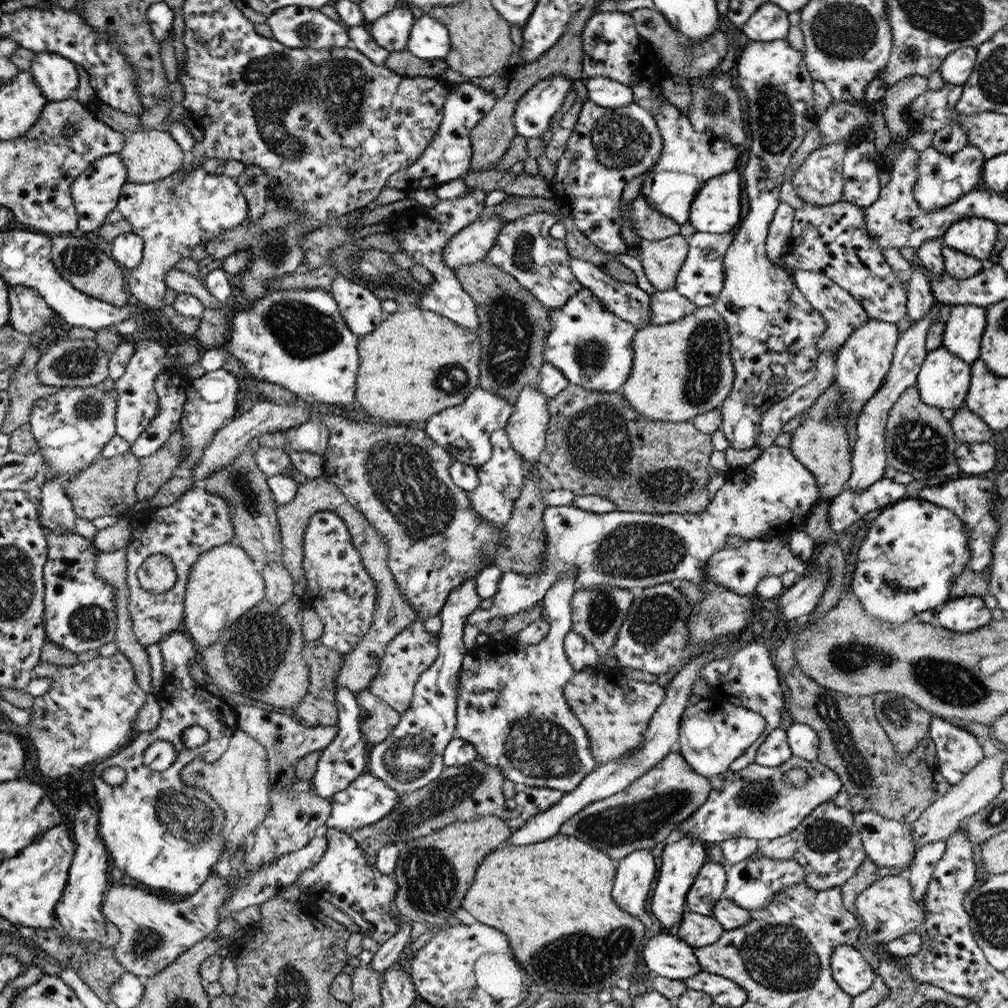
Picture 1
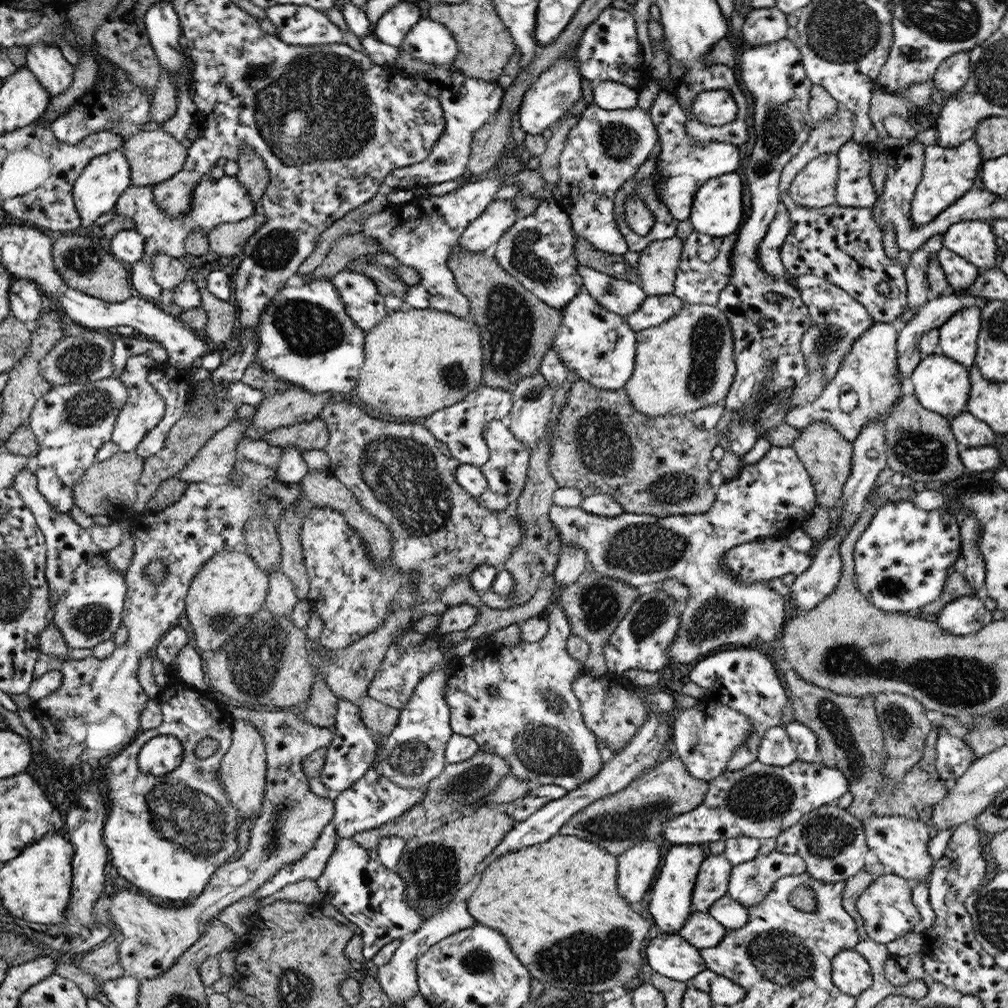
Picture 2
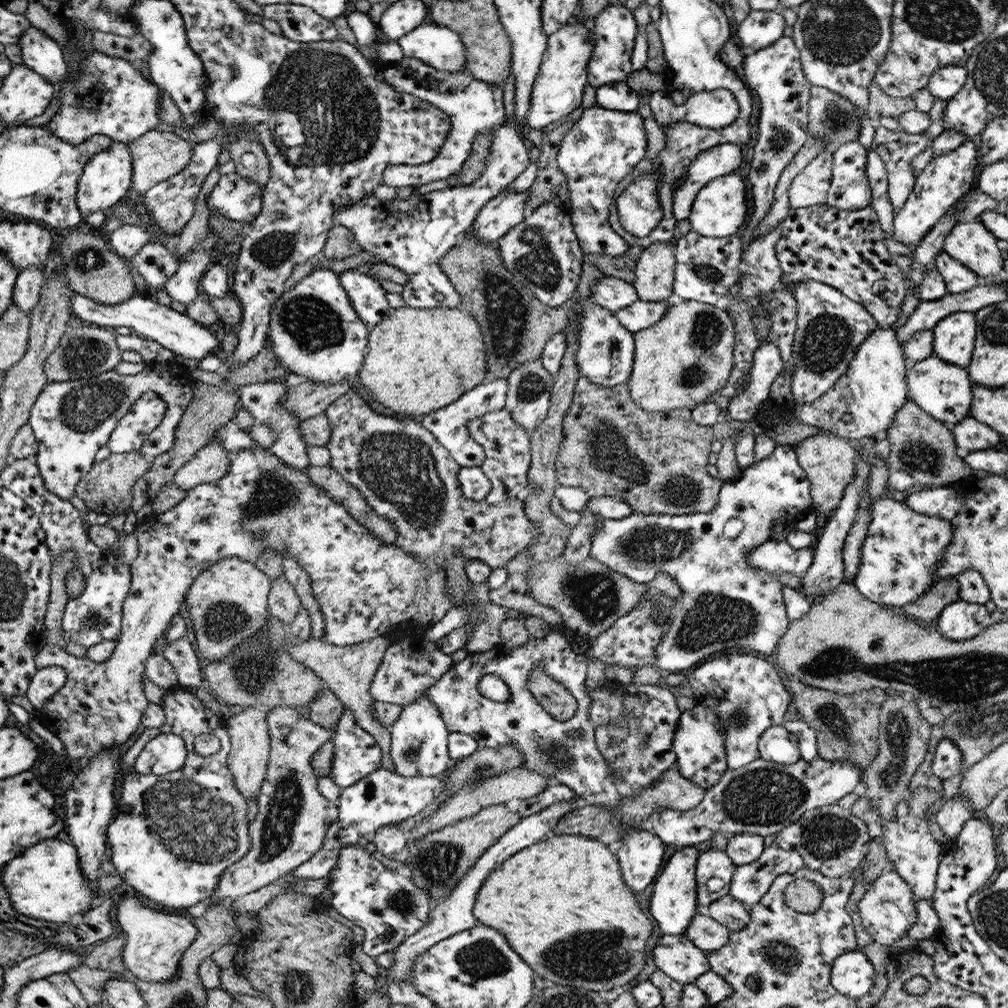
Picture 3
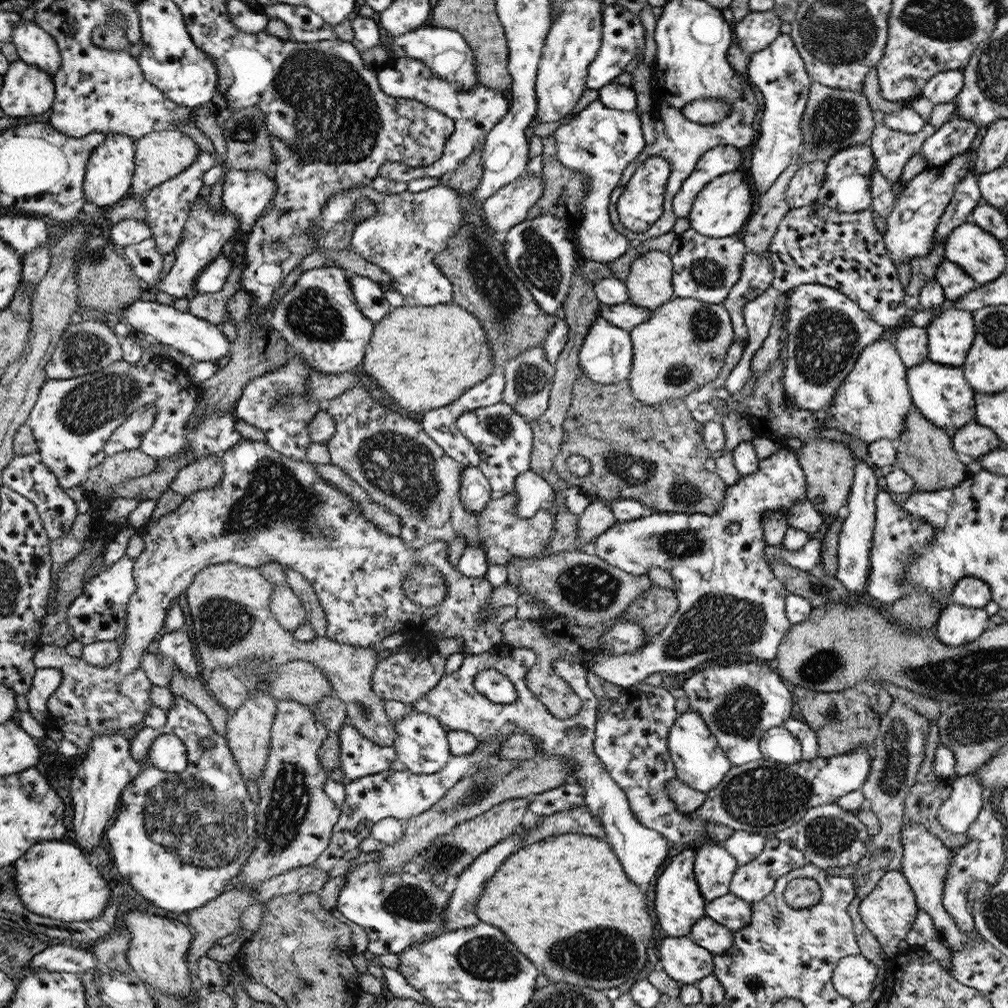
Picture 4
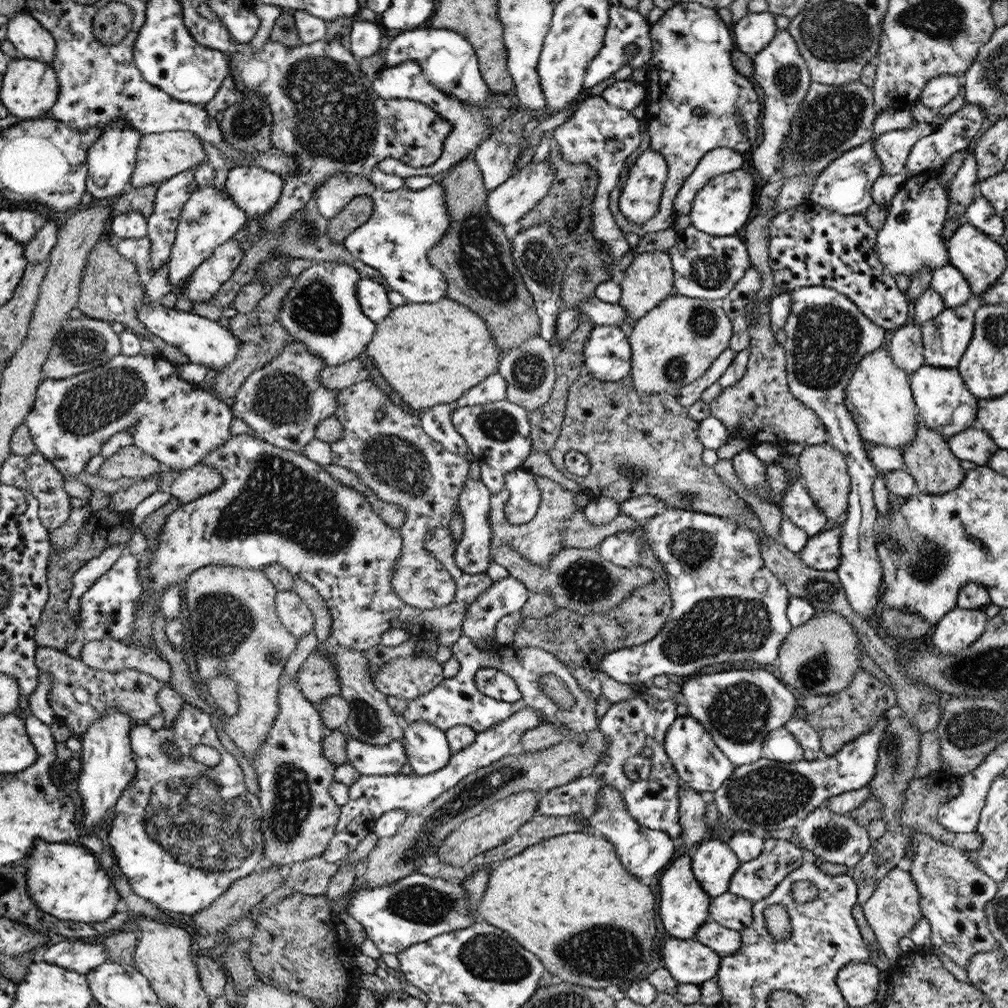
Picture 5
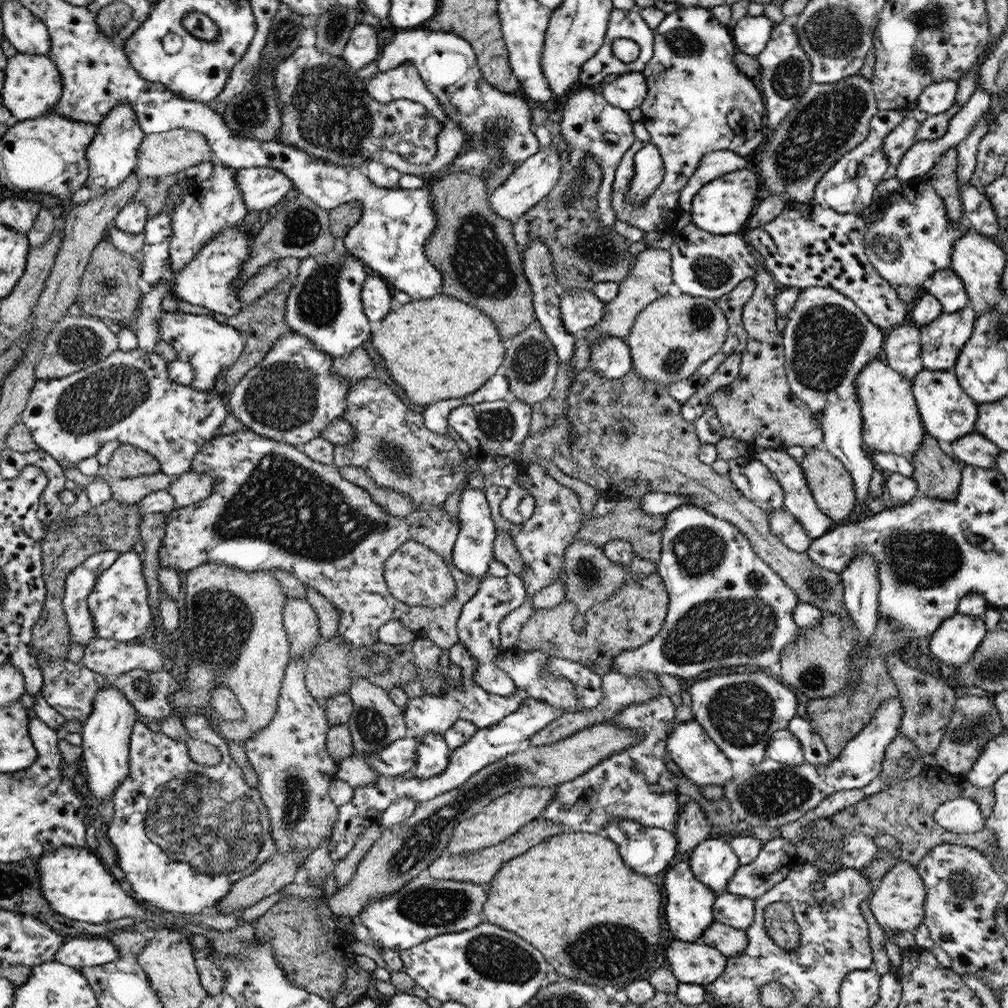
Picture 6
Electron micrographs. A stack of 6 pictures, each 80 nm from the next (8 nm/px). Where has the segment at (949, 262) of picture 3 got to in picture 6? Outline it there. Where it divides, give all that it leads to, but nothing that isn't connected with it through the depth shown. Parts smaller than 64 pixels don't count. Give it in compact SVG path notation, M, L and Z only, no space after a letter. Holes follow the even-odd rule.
M948 267L936 270L926 284L927 292L936 297L944 313L951 313L966 307L969 296L960 277Z

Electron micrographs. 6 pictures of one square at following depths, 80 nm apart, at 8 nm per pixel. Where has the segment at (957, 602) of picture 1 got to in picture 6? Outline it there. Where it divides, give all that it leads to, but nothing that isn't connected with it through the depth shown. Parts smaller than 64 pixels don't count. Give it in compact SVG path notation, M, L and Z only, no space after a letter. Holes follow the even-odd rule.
M957 612L944 619L932 633L930 650L944 664L959 667L973 657L986 633L984 618Z

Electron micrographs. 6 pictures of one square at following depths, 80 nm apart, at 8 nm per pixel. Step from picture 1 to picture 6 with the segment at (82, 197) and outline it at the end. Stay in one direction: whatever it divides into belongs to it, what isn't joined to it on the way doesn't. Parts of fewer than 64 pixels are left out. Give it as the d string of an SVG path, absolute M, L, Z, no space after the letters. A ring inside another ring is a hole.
M127 102L116 104L116 107L106 115L97 129L97 135L87 149L90 176L86 185L92 190L93 195L104 194L108 190L119 188L127 177L131 176L138 168L138 150L146 136L136 119L136 112Z

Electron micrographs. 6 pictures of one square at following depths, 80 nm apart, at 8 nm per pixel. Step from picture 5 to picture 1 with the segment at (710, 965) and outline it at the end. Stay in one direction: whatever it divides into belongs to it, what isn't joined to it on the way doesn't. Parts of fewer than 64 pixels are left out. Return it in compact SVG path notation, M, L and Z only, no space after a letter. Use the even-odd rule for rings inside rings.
M670 931L655 935L644 948L644 961L653 976L686 981L702 971L694 948Z

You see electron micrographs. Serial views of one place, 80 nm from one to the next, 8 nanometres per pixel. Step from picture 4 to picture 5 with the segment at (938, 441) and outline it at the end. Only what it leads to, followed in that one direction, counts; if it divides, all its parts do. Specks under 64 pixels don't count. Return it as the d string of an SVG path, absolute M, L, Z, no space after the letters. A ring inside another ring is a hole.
M918 420L916 438L901 449L906 471L916 482L916 487L926 494L948 494L964 481L966 464L950 451L947 439L935 430L929 429L922 420Z

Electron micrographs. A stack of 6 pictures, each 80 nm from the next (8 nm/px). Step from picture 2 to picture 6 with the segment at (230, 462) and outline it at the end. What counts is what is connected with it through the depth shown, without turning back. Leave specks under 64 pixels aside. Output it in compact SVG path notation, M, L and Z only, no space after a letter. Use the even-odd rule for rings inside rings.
M189 471L180 475L165 492L174 498L175 507L179 509L192 506L192 504L196 505L200 500L212 495L212 485L214 485L212 476Z

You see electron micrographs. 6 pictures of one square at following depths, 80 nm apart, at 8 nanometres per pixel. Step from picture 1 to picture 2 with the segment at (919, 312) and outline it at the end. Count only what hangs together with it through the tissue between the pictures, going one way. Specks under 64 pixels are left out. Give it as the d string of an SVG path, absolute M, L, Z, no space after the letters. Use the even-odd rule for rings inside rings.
M937 234L922 244L916 253L912 253L910 263L904 268L909 308L918 310L932 297L927 281L927 266L929 258L936 256L942 248L943 234Z

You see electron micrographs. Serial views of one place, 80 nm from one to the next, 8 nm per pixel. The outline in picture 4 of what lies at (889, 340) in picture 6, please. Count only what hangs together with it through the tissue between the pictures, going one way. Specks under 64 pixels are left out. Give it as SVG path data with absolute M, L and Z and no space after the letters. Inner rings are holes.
M906 324L906 328L900 331L894 344L908 369L927 359L929 355L927 336L925 328L918 328L911 324Z

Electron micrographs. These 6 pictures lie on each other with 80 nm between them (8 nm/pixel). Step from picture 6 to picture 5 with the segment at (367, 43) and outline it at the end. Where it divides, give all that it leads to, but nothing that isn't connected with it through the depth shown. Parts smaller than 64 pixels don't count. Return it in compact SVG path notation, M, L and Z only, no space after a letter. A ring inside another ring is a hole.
M356 19L352 26L348 50L356 60L369 58L381 52L380 42L383 27L378 22Z

